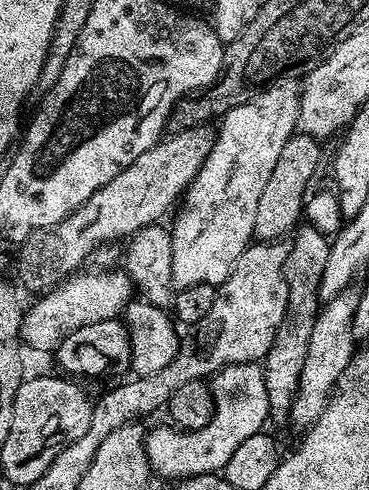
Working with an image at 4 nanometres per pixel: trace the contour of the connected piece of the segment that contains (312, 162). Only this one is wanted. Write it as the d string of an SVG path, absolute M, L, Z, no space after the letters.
M296 132L285 144L285 148L281 148L281 156L277 156L277 164L269 176L269 181L265 183L265 189L261 191L261 200L257 203L254 237L258 241L273 242L286 239L288 234L300 225L299 217L302 216L303 207L307 202L305 187L320 169L319 146L320 139Z

